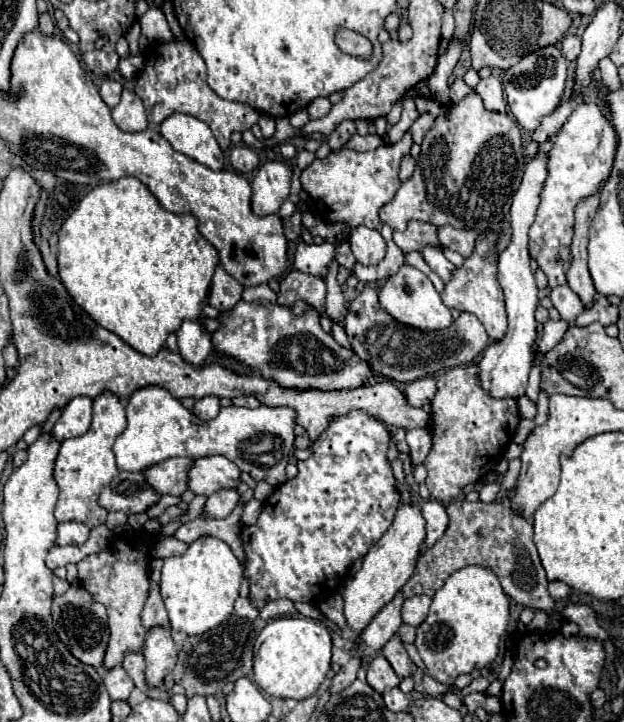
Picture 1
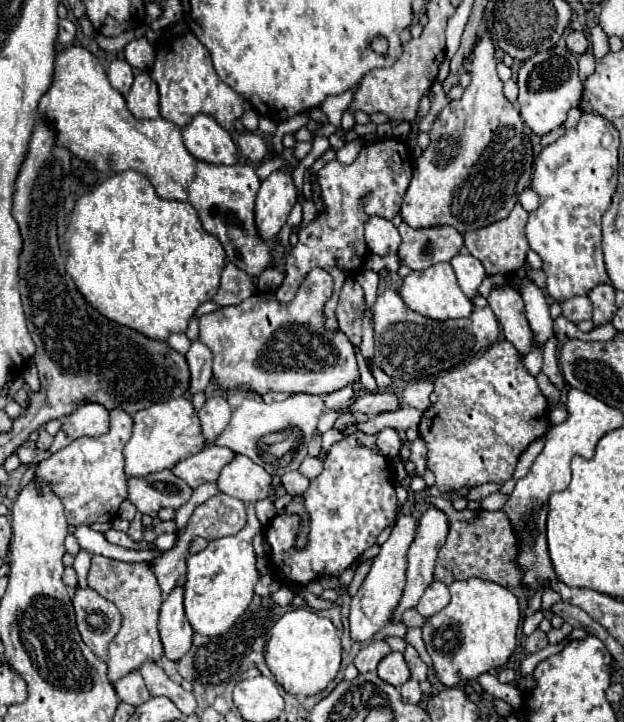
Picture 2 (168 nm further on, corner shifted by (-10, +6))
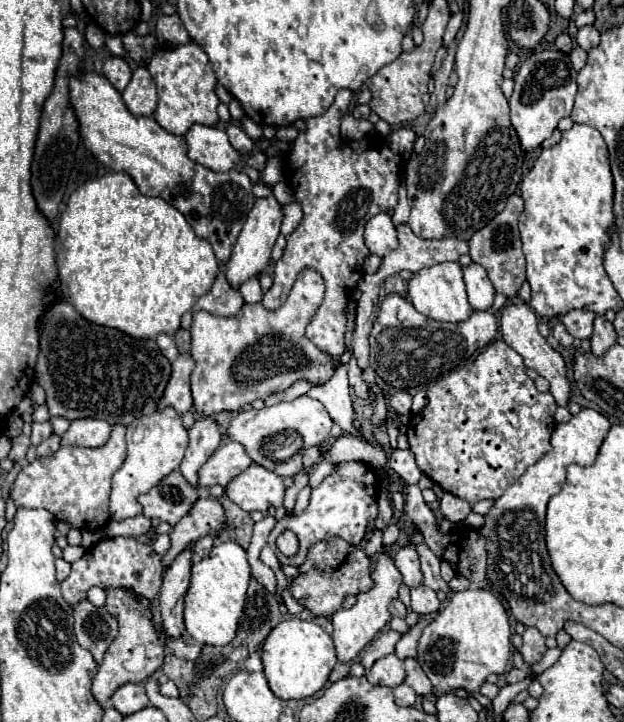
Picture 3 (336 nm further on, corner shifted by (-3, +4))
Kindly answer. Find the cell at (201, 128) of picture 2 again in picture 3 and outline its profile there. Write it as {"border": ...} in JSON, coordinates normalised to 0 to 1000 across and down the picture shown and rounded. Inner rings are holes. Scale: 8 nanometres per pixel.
{"border":[[[309,173],[296,184],[300,215],[306,223],[341,234],[341,237],[367,237],[383,229],[386,217],[370,204],[364,184],[348,176]]]}

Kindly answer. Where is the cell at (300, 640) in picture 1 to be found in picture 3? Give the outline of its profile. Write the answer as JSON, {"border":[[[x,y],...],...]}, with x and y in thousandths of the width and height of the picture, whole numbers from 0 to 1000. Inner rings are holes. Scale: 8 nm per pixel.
{"border":[[[466,855],[434,871],[421,891],[421,932],[431,943],[434,957],[454,968],[489,968],[508,960],[527,940],[534,921],[540,918],[537,893],[530,880],[502,860]]]}

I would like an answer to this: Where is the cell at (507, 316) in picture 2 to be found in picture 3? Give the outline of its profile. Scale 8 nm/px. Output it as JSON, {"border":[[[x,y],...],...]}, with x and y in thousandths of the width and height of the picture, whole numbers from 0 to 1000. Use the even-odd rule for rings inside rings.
{"border":[[[819,420],[819,422],[806,425],[806,431],[803,431],[800,456],[803,456],[806,472],[838,494],[841,508],[857,511],[867,522],[873,522],[883,530],[883,547],[889,550],[893,561],[905,564],[909,555],[912,555],[912,528],[909,528],[905,500],[902,500],[902,494],[889,483],[883,483],[873,475],[873,470],[861,458],[861,436],[857,436],[857,431],[845,420]]]}

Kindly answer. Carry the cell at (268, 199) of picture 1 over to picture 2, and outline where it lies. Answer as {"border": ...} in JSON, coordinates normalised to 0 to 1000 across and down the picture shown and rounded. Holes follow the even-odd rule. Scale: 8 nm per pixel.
{"border":[[[439,237],[420,251],[410,273],[407,309],[417,331],[433,334],[455,314],[468,287],[474,281],[474,259],[468,245],[455,237]]]}

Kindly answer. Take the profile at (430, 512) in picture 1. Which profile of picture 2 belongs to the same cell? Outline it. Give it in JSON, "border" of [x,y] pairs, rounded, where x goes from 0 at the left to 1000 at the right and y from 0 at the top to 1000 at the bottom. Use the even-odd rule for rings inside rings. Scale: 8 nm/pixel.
{"border":[[[686,705],[676,719],[670,722],[670,735],[667,735],[667,744],[654,760],[654,788],[651,788],[651,813],[647,813],[647,824],[641,830],[641,838],[638,843],[631,846],[631,855],[641,860],[644,849],[657,841],[667,841],[667,835],[673,832],[676,821],[683,819],[683,813],[692,807],[696,802],[696,780],[699,780],[699,766],[702,760],[712,755],[715,749],[715,741],[718,741],[718,719],[708,708],[702,705]]]}

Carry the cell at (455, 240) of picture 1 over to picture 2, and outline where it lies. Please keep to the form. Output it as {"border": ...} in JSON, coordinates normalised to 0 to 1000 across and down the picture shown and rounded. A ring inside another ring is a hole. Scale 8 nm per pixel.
{"border":[[[830,281],[811,303],[795,306],[782,314],[772,314],[766,320],[753,320],[753,323],[744,325],[747,345],[763,359],[772,359],[782,381],[788,381],[788,384],[792,381],[808,381],[808,384],[817,386],[843,364],[843,348],[846,348],[846,334],[843,334],[843,323],[840,323],[843,303],[846,303],[846,292]]]}

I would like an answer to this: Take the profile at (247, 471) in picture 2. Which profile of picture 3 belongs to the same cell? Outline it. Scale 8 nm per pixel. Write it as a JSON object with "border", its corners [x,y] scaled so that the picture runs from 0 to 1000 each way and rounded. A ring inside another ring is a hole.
{"border":[[[399,644],[389,655],[373,661],[361,686],[383,699],[389,708],[428,708],[434,699],[447,702],[454,697],[454,663],[415,644]]]}

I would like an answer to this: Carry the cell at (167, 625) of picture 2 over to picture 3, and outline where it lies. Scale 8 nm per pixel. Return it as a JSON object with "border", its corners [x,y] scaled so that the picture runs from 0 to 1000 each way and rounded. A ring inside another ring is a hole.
{"border":[[[306,760],[293,763],[274,785],[268,785],[255,819],[258,868],[271,885],[287,885],[296,874],[293,866],[293,830],[306,799]]]}

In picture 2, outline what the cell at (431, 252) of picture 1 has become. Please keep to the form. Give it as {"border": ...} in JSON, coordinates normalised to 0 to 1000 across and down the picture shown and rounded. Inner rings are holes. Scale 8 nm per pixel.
{"border":[[[731,353],[721,364],[731,375],[734,395],[744,403],[744,409],[753,414],[766,411],[766,398],[779,386],[779,375],[772,364],[756,353]]]}

